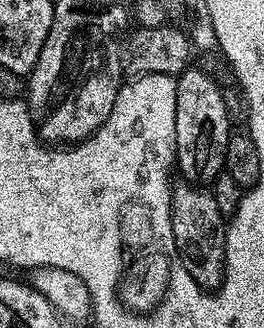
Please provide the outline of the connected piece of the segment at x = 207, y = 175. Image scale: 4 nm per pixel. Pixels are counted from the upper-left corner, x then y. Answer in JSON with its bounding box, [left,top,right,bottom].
[175,67,231,187]

